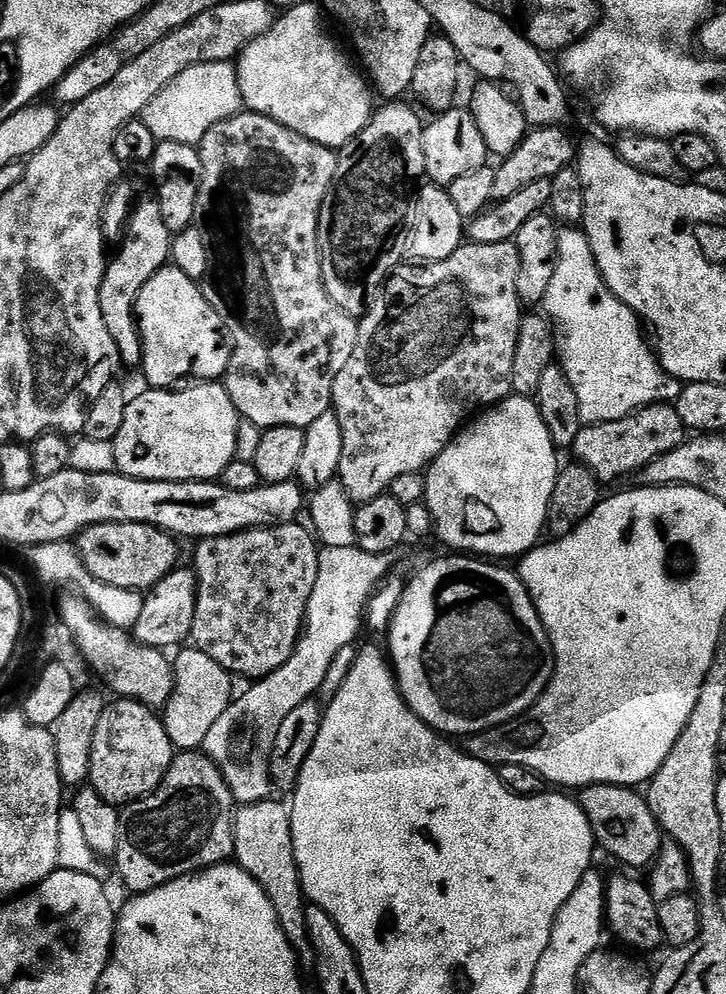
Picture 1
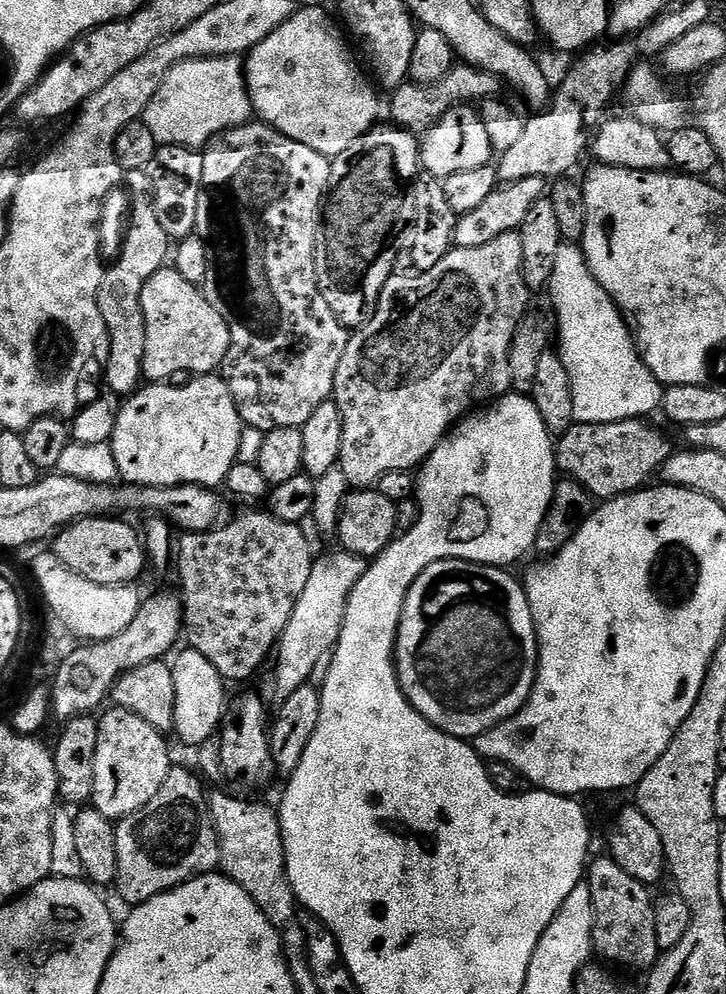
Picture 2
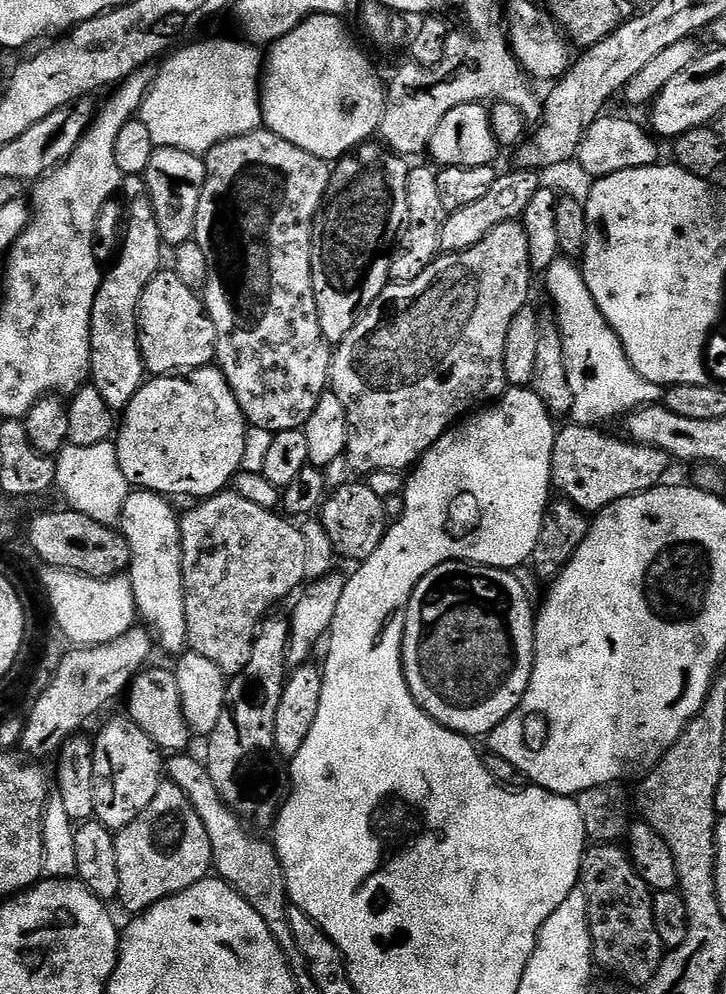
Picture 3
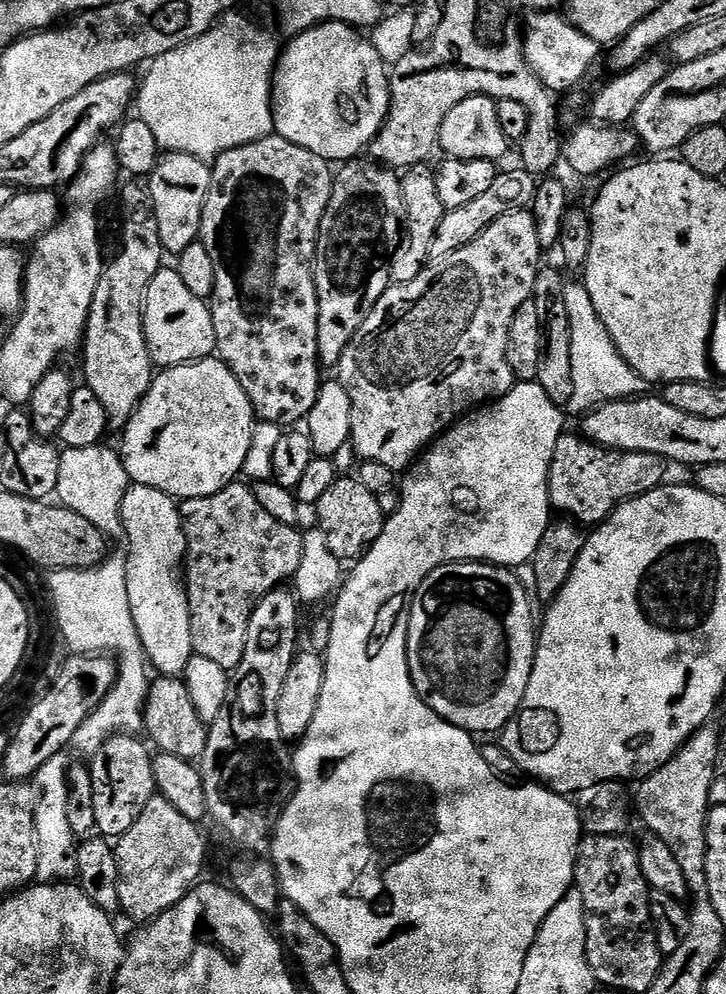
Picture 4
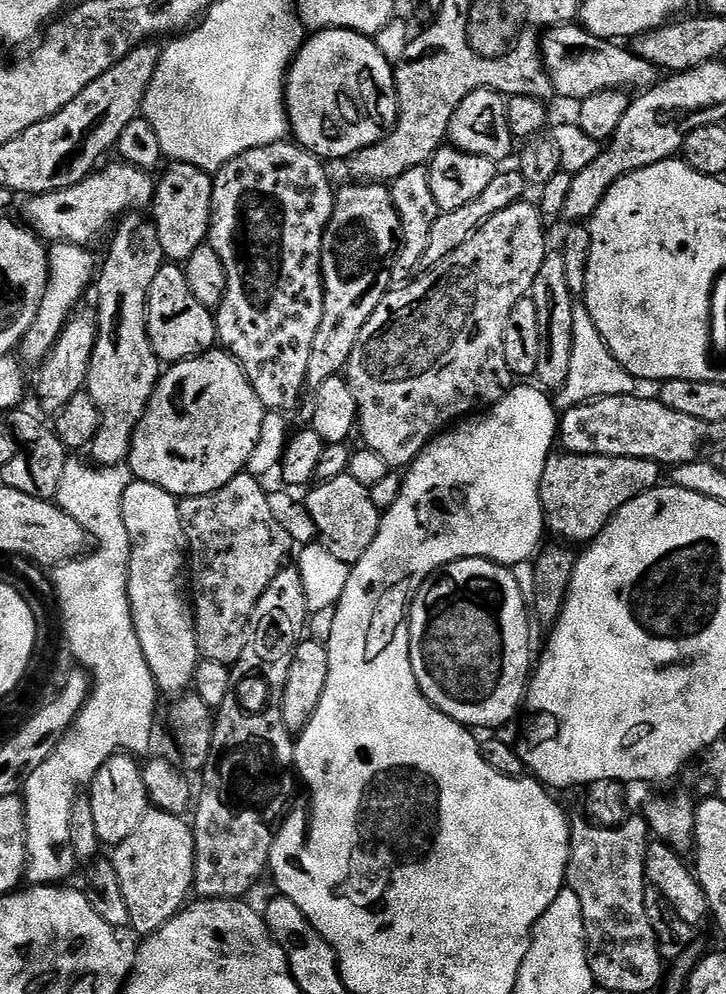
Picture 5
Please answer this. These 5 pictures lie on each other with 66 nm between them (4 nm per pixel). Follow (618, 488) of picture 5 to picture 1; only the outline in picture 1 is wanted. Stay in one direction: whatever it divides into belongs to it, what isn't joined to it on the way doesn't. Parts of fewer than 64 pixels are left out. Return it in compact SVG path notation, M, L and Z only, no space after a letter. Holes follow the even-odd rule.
M668 402L647 404L632 412L626 418L614 422L602 422L581 427L571 451L576 452L575 459L586 465L595 474L597 480L620 480L623 476L639 473L654 458L674 450L686 439L686 429L678 410Z

